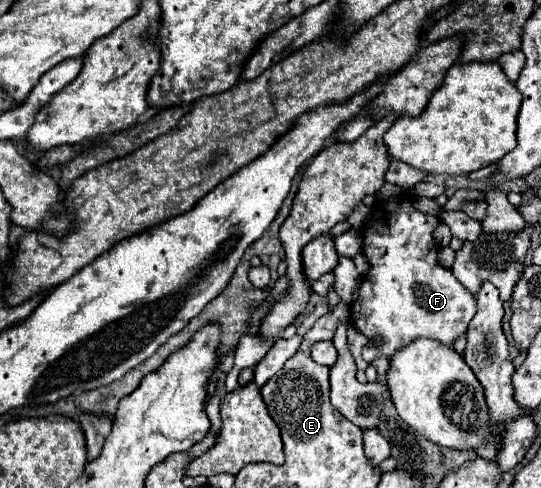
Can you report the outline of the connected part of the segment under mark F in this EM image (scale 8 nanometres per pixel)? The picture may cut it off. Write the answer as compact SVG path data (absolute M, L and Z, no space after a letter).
M390 198L382 200L372 208L372 216L364 226L364 256L370 262L370 272L360 284L358 300L351 305L350 322L354 328L358 328L364 336L382 336L384 344L382 348L362 348L362 356L366 362L372 362L378 358L378 352L382 356L392 358L394 352L402 350L406 344L410 344L416 338L432 338L438 340L444 346L452 346L456 338L466 334L466 326L474 318L476 312L476 300L474 296L462 288L462 284L454 278L452 270L446 270L438 264L436 260L436 242L432 238L432 232L438 226L436 216L426 216L418 212L412 204L410 198Z

